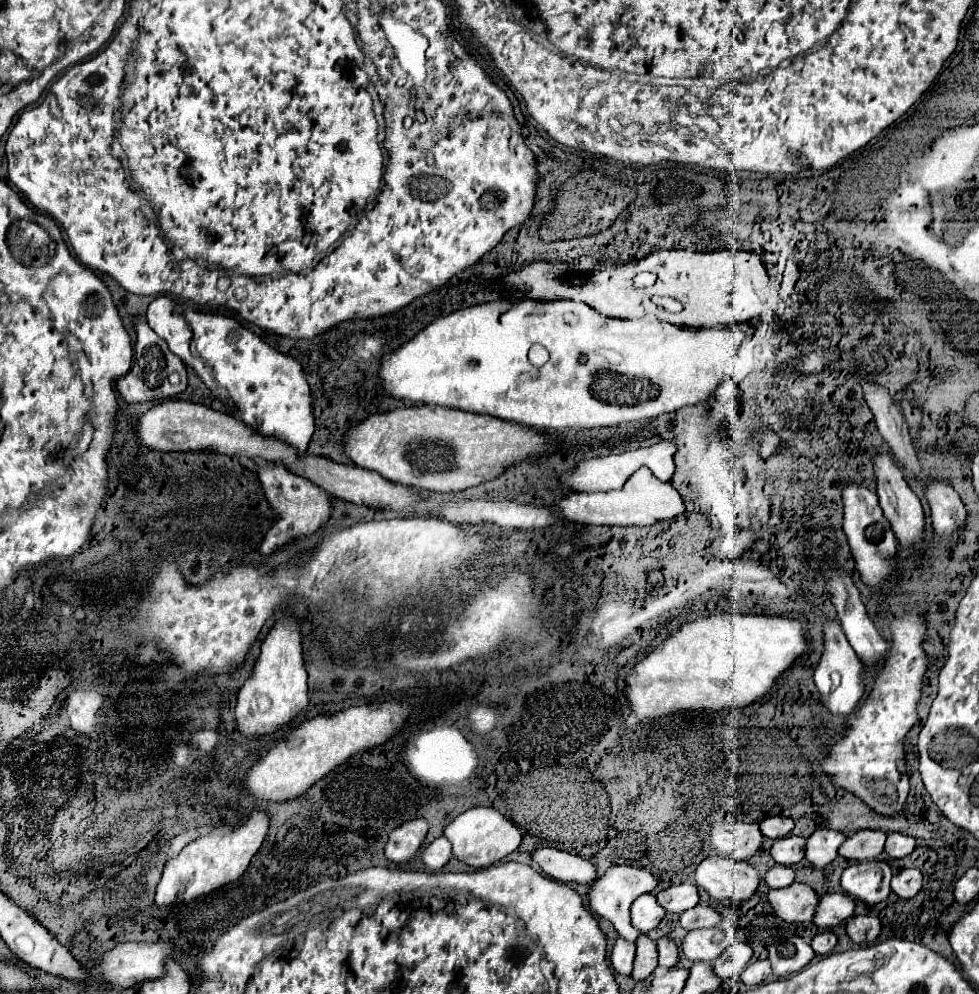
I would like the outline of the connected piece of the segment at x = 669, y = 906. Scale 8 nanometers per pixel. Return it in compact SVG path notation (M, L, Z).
M679 884L679 886L671 886L663 892L659 892L657 902L667 912L679 912L681 914L681 912L699 904L699 892L697 892L697 886L693 886L693 884Z

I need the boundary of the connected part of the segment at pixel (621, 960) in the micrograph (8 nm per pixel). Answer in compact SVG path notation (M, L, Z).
M619 938L613 946L613 952L611 952L613 970L619 972L621 976L631 976L633 958L635 958L635 944L633 942L623 942L623 938Z

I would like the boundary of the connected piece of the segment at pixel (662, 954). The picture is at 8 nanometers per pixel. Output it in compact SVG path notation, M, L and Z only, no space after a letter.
M659 938L657 940L657 950L659 950L659 966L661 968L675 968L677 960L679 960L679 952L673 940L669 938Z

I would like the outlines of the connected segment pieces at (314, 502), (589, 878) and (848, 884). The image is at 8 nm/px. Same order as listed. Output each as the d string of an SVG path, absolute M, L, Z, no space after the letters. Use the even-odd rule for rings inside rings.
M259 460L257 474L259 474L259 480L265 488L269 504L273 506L273 510L279 516L277 522L267 532L263 544L261 544L261 554L263 556L275 552L277 548L281 548L281 546L285 546L293 540L313 536L331 518L331 502L329 502L327 492L323 488L319 488L317 484L313 484L311 480L287 470L287 466L283 462Z
M539 848L533 852L533 860L541 866L543 874L557 882L577 882L591 886L597 880L595 864L575 854L567 854L555 848Z
M883 860L855 862L845 868L841 876L841 888L845 894L863 900L867 904L879 904L891 894L893 870Z

